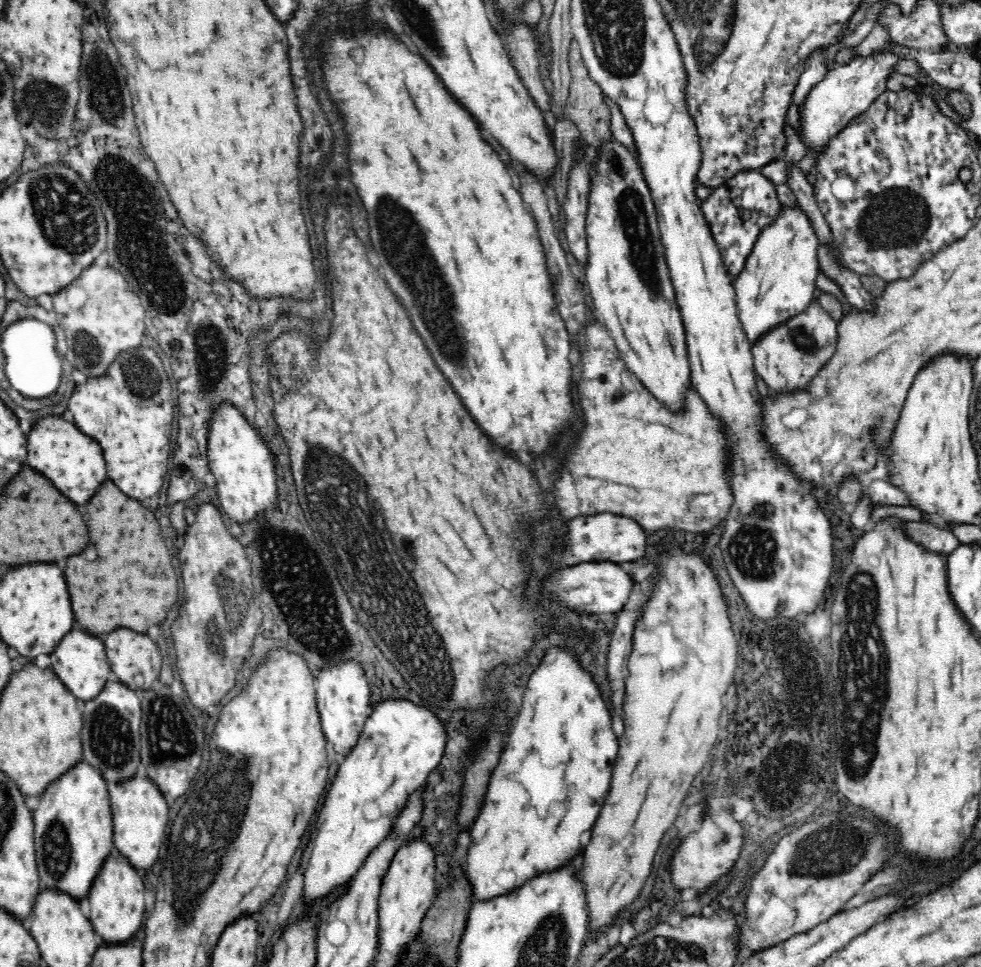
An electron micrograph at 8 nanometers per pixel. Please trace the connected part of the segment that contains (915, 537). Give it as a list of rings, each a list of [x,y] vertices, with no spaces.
[[[906,521],[901,528],[910,540],[921,544],[930,552],[951,553],[961,544],[954,533],[948,532],[935,524],[920,521]]]

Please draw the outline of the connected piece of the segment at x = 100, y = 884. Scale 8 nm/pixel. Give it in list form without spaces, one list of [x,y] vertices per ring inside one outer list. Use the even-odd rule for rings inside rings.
[[[108,855],[104,859],[104,866],[98,873],[98,878],[87,892],[90,914],[88,919],[100,941],[120,944],[135,937],[142,930],[142,916],[146,910],[144,900],[144,884],[138,872],[130,866],[126,857]]]

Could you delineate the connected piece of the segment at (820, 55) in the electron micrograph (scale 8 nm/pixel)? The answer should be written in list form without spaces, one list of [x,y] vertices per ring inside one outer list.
[[[816,49],[806,59],[804,72],[799,76],[799,83],[793,92],[793,104],[798,108],[802,107],[802,102],[806,100],[809,90],[820,82],[828,72],[826,67],[826,53],[824,49]]]

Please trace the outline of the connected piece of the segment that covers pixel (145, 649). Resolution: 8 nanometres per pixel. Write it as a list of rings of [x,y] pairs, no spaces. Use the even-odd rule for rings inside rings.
[[[118,628],[106,636],[100,636],[100,640],[106,646],[108,664],[112,666],[111,670],[117,676],[116,680],[128,684],[132,690],[152,688],[153,682],[160,676],[162,666],[162,652],[154,640],[150,640],[146,634],[138,634],[126,628]]]

